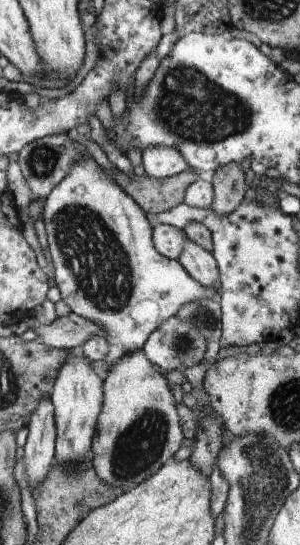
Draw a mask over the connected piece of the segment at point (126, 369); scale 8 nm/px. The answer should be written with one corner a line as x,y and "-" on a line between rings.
143,350
122,357
109,368
107,374
106,386
103,386
104,404
98,417
91,454
98,478
118,493
123,493
147,481
162,469
165,462
175,457
183,442
182,424
179,424
180,416
177,416
175,408
178,402
174,388
167,386
164,374
155,370

